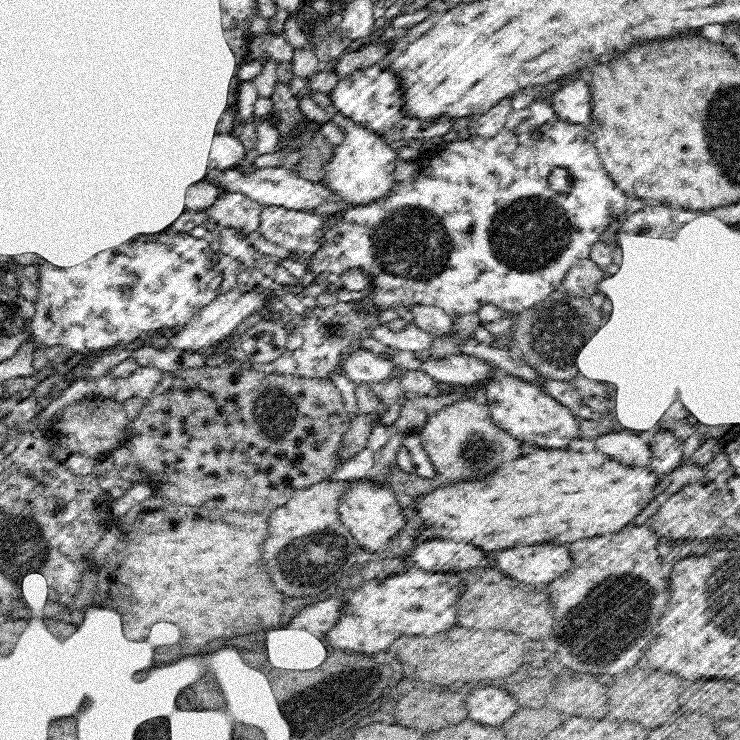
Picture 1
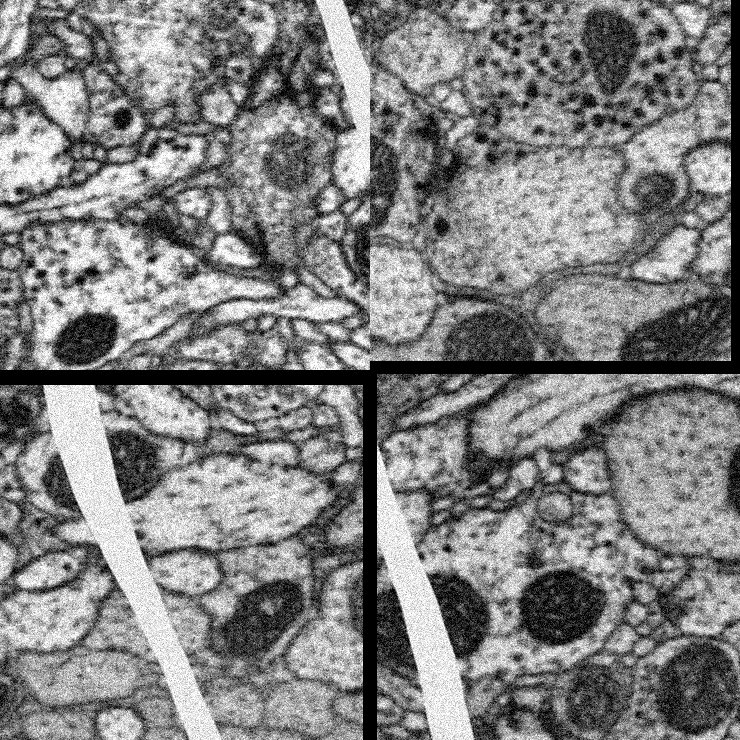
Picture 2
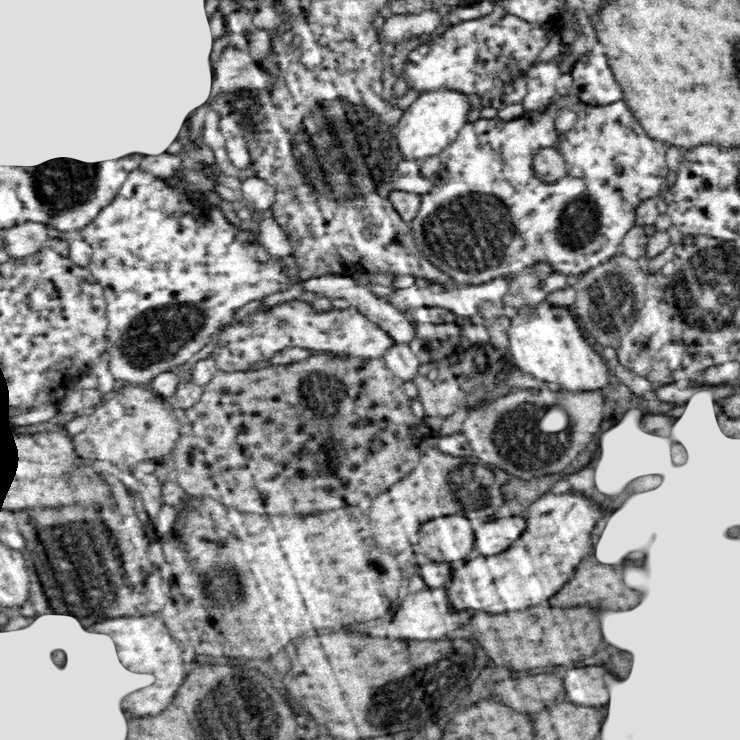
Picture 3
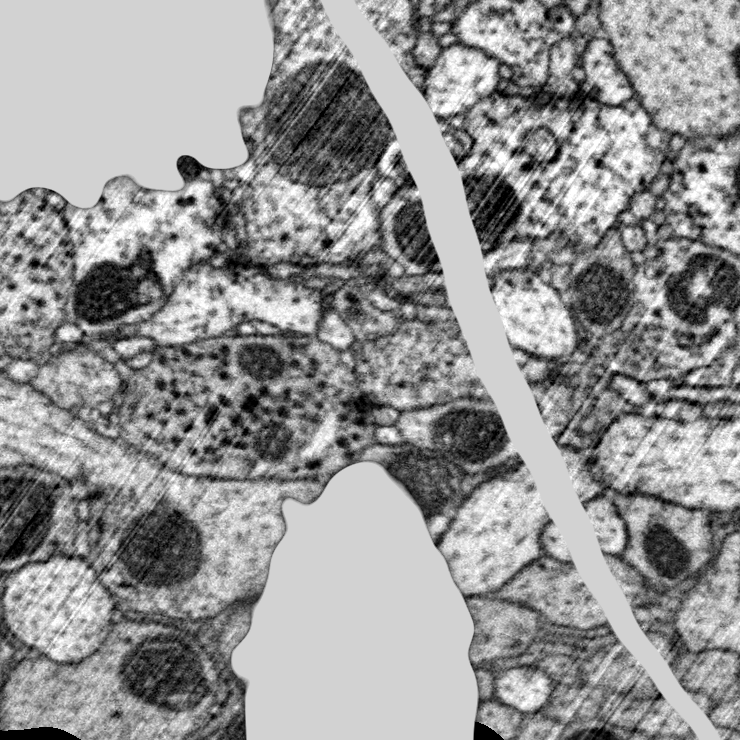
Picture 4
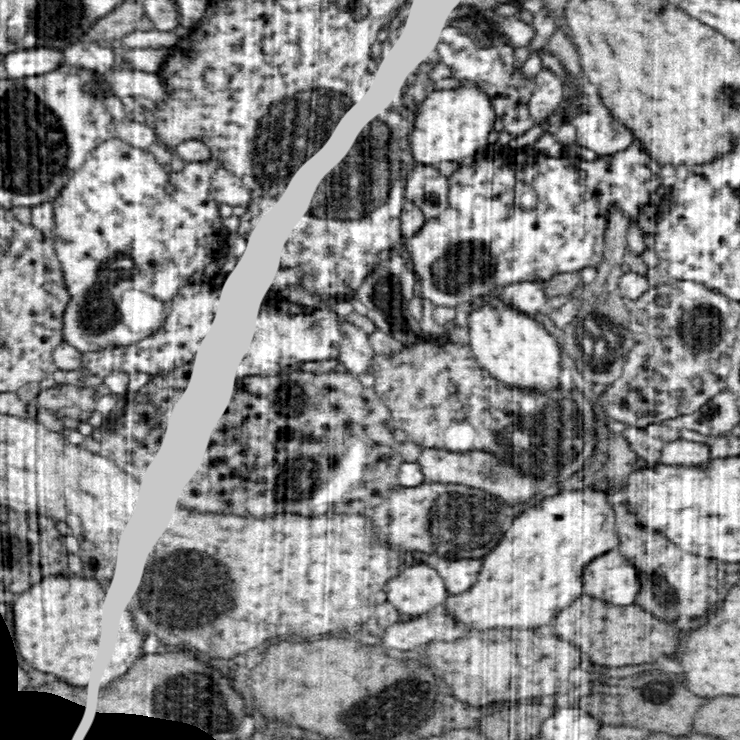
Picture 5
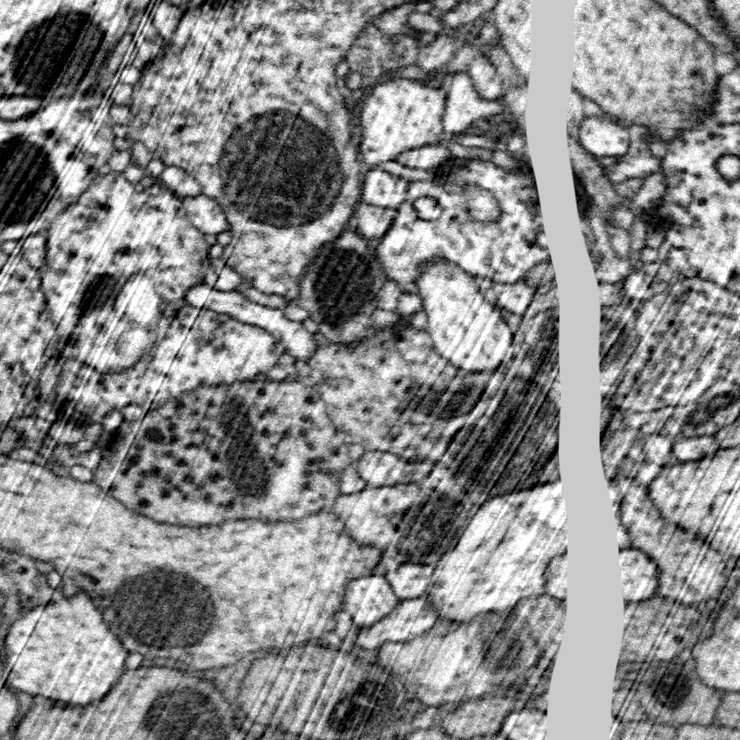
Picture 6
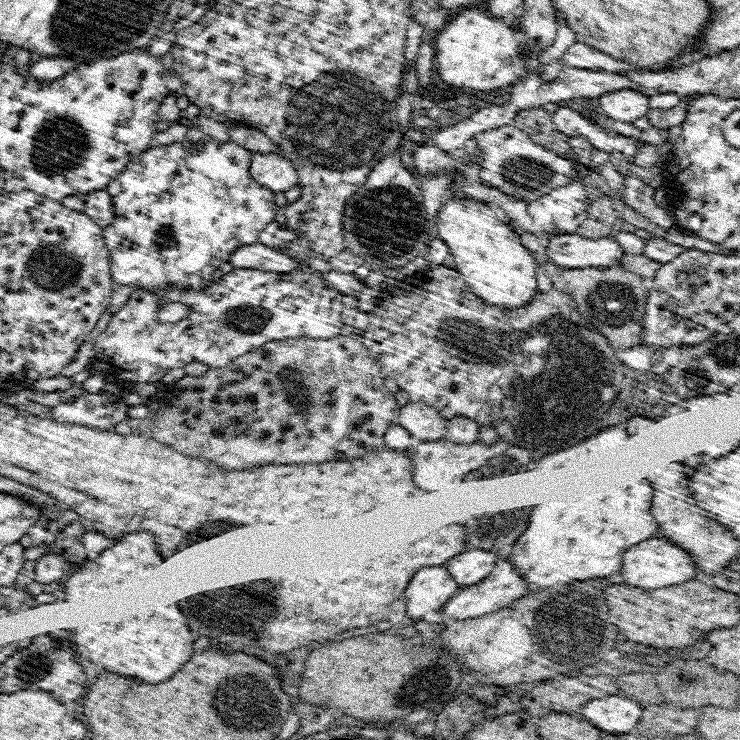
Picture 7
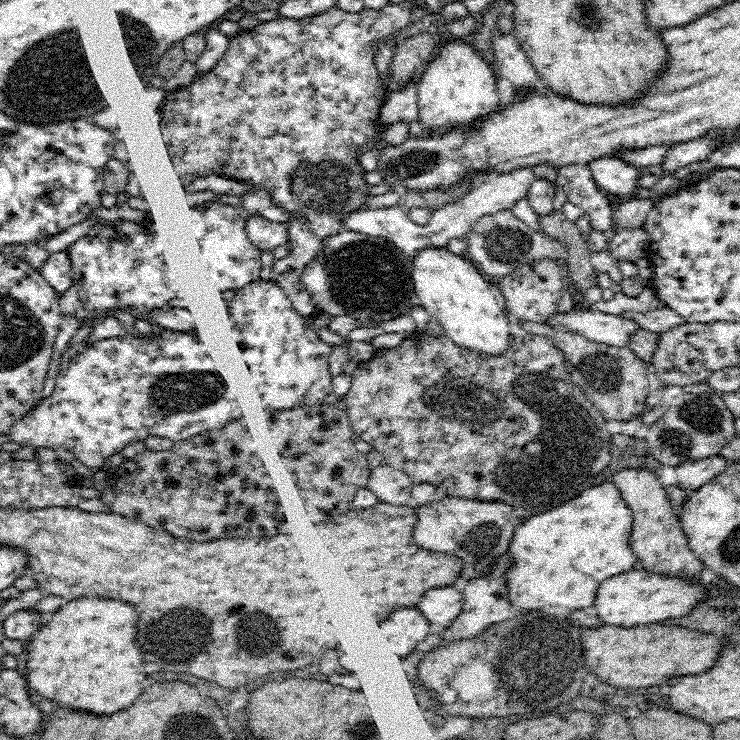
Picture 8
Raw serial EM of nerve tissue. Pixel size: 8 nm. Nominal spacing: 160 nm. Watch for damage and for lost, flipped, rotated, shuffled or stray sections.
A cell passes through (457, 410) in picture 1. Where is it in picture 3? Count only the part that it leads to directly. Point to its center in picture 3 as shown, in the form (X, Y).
(532, 432)

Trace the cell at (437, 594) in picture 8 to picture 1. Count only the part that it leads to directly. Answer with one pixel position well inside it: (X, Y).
(435, 556)

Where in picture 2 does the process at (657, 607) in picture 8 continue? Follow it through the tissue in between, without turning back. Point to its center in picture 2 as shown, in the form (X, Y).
(196, 573)

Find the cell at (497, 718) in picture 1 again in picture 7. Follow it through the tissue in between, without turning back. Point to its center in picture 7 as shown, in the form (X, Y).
(617, 714)

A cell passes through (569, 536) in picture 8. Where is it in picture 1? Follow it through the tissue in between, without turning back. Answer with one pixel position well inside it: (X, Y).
(415, 603)

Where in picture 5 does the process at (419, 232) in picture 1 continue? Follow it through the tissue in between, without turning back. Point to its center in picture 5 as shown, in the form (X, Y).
(484, 241)

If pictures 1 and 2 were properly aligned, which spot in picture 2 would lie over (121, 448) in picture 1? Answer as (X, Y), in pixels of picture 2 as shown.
(461, 76)

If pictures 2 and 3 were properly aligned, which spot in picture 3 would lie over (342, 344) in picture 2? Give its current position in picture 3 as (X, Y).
(408, 322)

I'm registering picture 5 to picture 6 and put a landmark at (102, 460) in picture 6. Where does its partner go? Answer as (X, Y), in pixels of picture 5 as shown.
(112, 432)

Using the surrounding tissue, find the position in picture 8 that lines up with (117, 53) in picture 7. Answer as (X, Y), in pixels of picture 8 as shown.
(66, 115)

